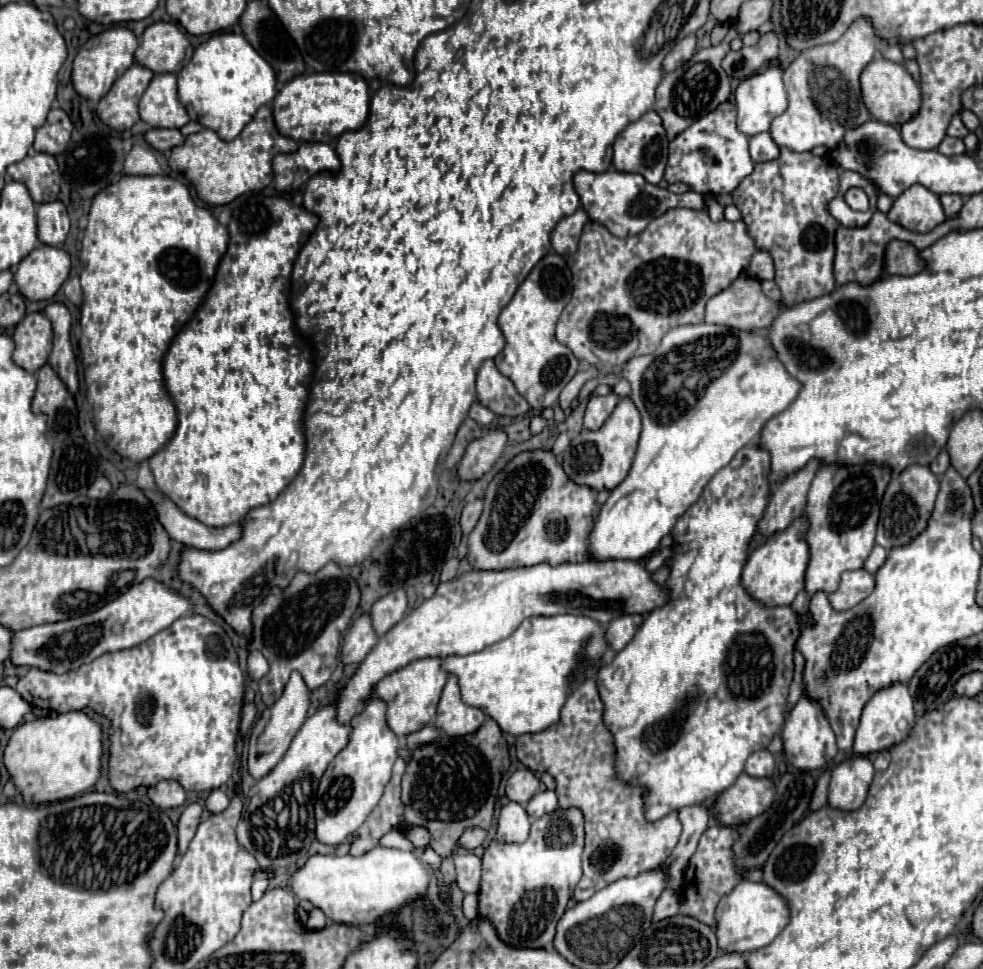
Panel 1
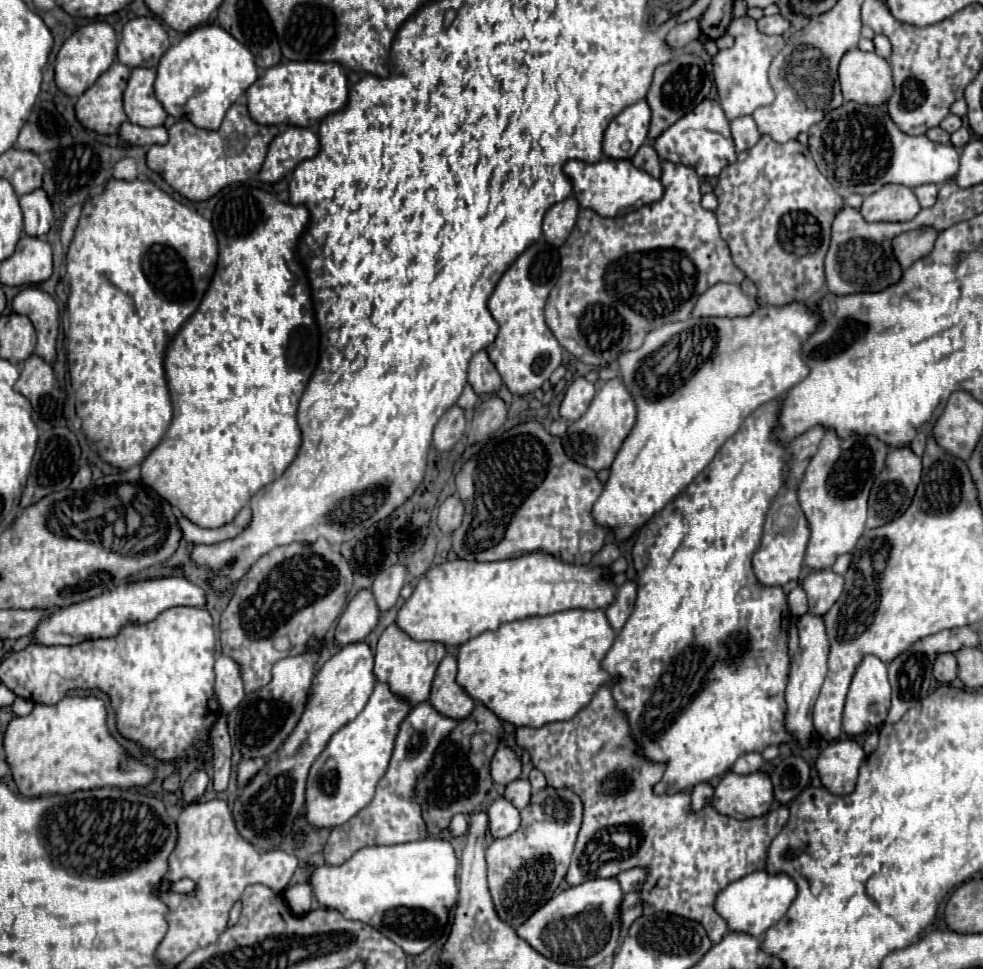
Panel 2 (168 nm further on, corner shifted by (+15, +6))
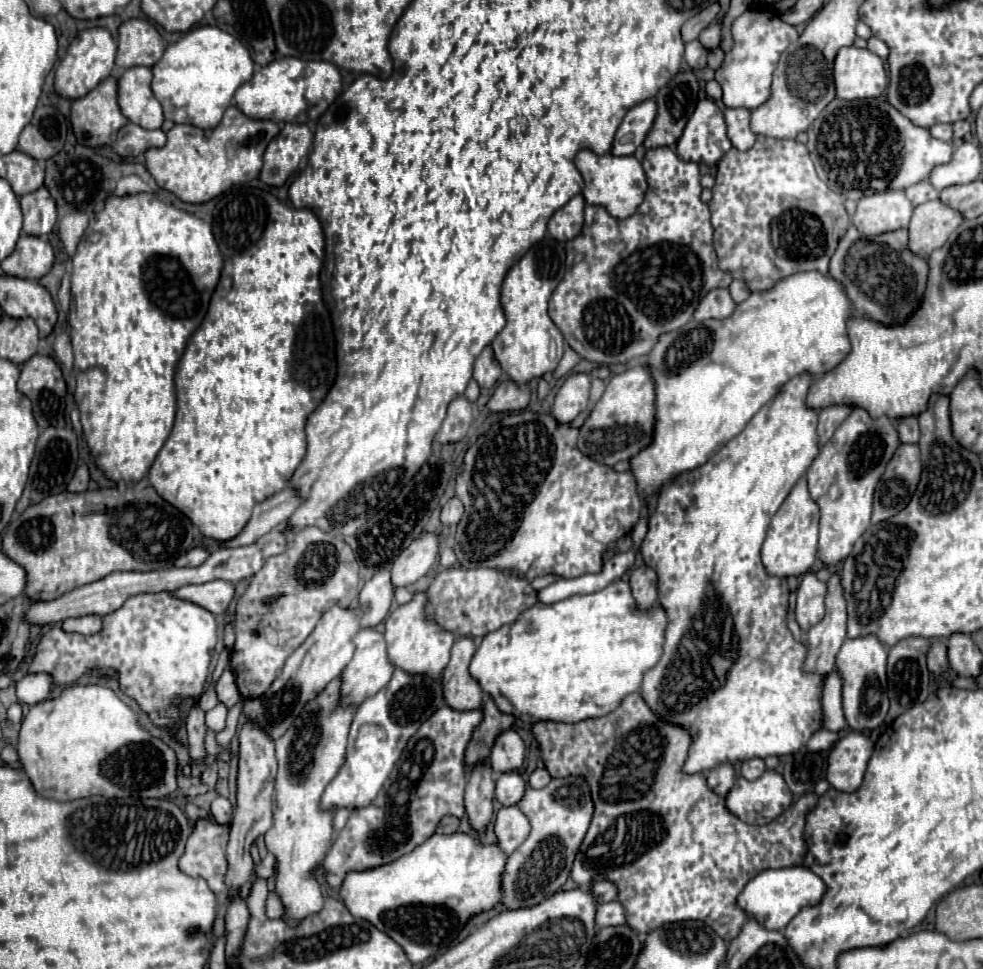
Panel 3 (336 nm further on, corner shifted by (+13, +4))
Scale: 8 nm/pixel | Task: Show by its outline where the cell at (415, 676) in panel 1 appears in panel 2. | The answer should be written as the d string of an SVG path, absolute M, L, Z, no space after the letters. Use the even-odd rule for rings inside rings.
M395 623L389 625L383 635L379 637L377 651L375 651L375 667L373 673L377 681L387 683L391 693L399 695L411 705L423 703L429 697L431 691L431 681L435 677L437 665L441 659L447 655L447 649L443 643L427 643L427 641L413 641L409 639Z

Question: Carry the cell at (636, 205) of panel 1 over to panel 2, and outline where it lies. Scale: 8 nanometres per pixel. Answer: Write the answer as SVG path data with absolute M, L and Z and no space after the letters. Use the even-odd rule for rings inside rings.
M603 159L591 165L583 161L567 161L563 171L573 183L573 193L579 205L593 209L601 217L623 217L631 211L641 209L643 205L657 203L663 197L663 183L659 179L653 179L649 173L637 169L631 161Z

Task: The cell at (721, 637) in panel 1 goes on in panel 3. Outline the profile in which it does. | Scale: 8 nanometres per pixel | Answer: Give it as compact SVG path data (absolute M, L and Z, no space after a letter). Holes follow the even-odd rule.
M801 373L801 375L795 375L793 379L789 379L783 385L783 389L779 391L779 395L775 395L775 399L765 403L751 417L747 427L735 439L731 439L727 445L723 445L705 465L701 465L701 467L693 469L693 471L683 471L671 483L663 485L661 491L659 491L659 497L657 497L655 513L649 519L649 531L647 531L647 535L645 535L645 539L643 539L641 547L639 547L639 553L641 553L643 561L645 561L645 565L655 569L655 573L659 575L659 603L667 609L667 617L669 617L667 635L665 635L665 653L663 653L661 661L651 671L647 671L647 675L643 677L641 695L647 701L647 705L661 719L667 719L671 723L679 723L681 727L687 727L691 731L693 745L689 749L689 757L687 757L685 767L683 767L683 771L687 771L687 773L709 771L711 767L715 767L715 763L723 763L723 759L731 759L731 763L737 763L737 761L747 761L747 759L753 759L753 757L765 759L769 755L781 757L781 755L795 753L823 725L821 691L823 691L825 675L803 671L803 663L805 663L805 657L807 657L807 647L803 643L795 641L793 635L789 635L789 629L787 629L787 623L785 623L787 601L789 601L787 579L769 575L765 571L763 563L761 563L761 557L759 557L767 527L771 523L771 517L777 513L777 509L781 507L781 503L785 501L785 497L793 489L793 485L805 475L805 471L809 469L813 459L819 455L819 435L817 435L819 411L811 409L807 405L807 391L809 391L811 383L813 383L811 373Z

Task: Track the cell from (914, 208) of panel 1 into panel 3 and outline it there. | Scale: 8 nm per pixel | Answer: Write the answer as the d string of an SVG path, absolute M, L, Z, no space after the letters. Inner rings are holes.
M885 191L863 197L857 203L853 225L863 235L873 237L907 227L911 215L913 215L913 205L903 195L903 191Z

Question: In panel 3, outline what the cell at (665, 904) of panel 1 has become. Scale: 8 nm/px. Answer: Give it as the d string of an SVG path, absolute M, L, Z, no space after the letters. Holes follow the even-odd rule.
M619 901L611 903L601 903L595 913L595 925L607 927L607 925L625 925L625 909Z

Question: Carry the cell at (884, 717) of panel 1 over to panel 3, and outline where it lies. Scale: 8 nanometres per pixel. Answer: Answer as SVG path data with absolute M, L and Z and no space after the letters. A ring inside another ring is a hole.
M875 635L845 639L841 651L837 653L835 669L843 681L843 711L849 727L855 731L873 731L885 723L885 715L889 709L885 663L887 649Z

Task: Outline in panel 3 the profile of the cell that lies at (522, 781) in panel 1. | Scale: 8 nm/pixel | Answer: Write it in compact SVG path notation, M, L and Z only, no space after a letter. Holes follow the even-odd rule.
M513 729L499 733L489 757L493 771L499 773L517 771L523 765L523 753L525 753L523 739Z

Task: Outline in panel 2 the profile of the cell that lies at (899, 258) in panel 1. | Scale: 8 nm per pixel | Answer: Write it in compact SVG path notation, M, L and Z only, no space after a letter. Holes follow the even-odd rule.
M923 227L923 229L917 229L917 231L901 233L901 235L897 235L891 241L893 255L899 261L899 265L903 269L907 269L915 261L919 261L921 257L925 257L927 253L931 253L935 237L937 237L937 231L931 229L931 227Z

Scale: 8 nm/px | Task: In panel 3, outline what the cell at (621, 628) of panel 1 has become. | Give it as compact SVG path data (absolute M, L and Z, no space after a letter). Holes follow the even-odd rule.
M641 565L633 569L629 583L639 607L651 607L657 601L657 573L651 567Z

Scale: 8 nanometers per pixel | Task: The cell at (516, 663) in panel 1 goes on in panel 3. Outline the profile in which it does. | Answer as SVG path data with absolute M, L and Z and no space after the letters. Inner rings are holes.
M617 579L605 589L589 595L573 595L553 605L535 603L531 609L523 611L517 621L485 635L469 671L503 713L511 713L531 723L577 723L587 717L601 717L615 711L627 695L641 689L643 673L655 667L663 655L665 627L665 609L659 603L649 609L639 609L629 581Z

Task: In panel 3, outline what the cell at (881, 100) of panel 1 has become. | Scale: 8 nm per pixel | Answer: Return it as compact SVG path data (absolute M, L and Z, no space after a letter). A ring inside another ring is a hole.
M843 47L833 65L833 81L839 99L879 97L887 89L883 61L869 49Z

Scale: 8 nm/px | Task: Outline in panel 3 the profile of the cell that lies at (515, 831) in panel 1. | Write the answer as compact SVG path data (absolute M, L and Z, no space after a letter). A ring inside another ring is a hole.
M503 807L495 819L495 835L499 847L513 853L529 835L529 819L517 807Z

